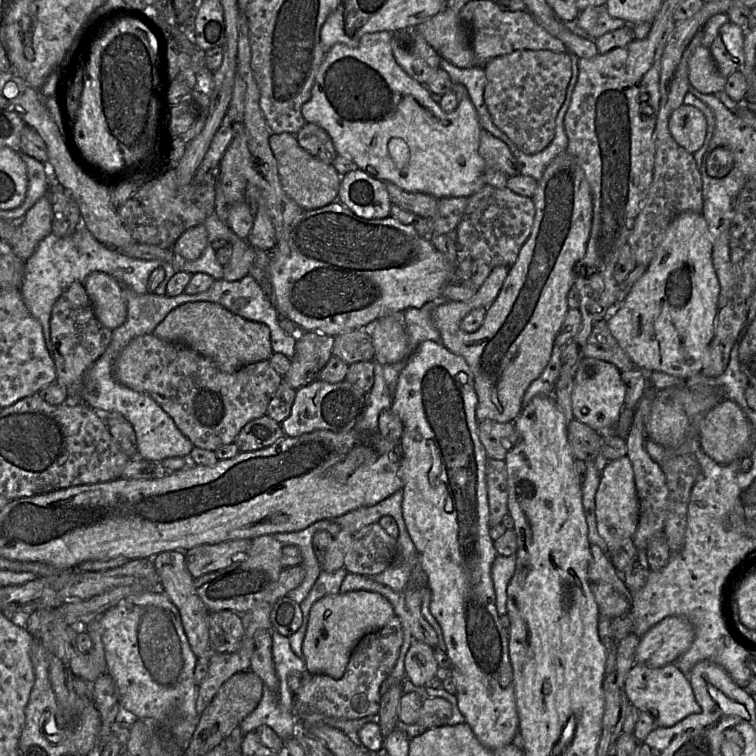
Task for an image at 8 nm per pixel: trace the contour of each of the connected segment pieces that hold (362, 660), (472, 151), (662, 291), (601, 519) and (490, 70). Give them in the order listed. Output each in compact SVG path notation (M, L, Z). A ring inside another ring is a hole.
M394 615L381 629L366 634L354 648L346 670L339 679L325 674L313 674L310 680L294 696L295 716L301 719L321 713L328 717L353 720L375 716L380 709L380 688L392 673L403 643L400 619Z
M381 31L364 34L357 47L350 47L346 44L337 43L332 46L323 58L323 61L317 72L314 84L311 89L311 96L301 107L302 116L305 122L314 123L323 128L331 137L335 150L339 155L347 156L352 159L356 166L368 173L375 179L381 180L385 183L391 182L399 188L414 193L425 193L429 194L437 199L442 197L470 197L476 192L480 191L486 184L483 180L485 171L484 159L479 154L480 144L480 133L483 129L478 113L469 99L463 99L460 101L458 107L452 112L445 112L439 106L438 103L434 102L431 98L431 92L428 88L418 82L417 80L410 77L396 62L392 52L392 35L393 32ZM393 138L403 139L409 147L409 160L405 167L399 168L394 163L388 152L388 142Z
M683 212L668 226L647 271L626 299L606 316L611 333L635 366L645 373L661 371L683 380L700 373L714 336L720 284L712 262L712 241L702 213Z
M626 455L609 461L603 469L595 494L595 514L598 532L607 545L609 556L626 539L633 539L639 519L639 500L632 464Z
M517 50L491 60L485 72L484 101L494 124L525 154L544 150L554 139L556 117L572 77L570 53Z

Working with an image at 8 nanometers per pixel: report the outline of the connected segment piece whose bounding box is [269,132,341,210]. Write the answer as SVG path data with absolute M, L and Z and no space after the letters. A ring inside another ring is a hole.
M271 133L269 145L277 161L278 174L286 195L304 210L324 207L338 199L341 175L331 164L326 164L304 150L295 135Z

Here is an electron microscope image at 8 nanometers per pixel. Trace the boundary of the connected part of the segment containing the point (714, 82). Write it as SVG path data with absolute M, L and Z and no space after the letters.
M697 46L688 62L690 85L704 94L724 90L726 77L718 70L708 47Z

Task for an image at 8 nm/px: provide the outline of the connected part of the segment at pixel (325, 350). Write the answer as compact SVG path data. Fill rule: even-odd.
M313 331L299 333L291 366L283 376L283 382L298 389L317 379L332 356L333 344L333 336Z

